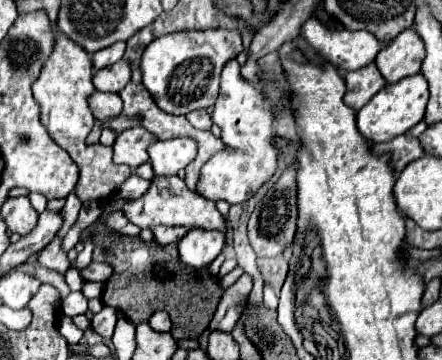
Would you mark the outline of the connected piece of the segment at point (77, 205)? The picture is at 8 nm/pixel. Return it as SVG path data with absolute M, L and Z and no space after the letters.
M71 192L71 194L67 196L67 202L65 202L63 210L61 210L63 226L59 228L59 232L57 232L57 236L55 236L55 238L63 238L63 236L71 230L73 222L75 222L75 220L77 220L77 216L79 216L79 210L81 210L81 202L77 202L77 196Z

